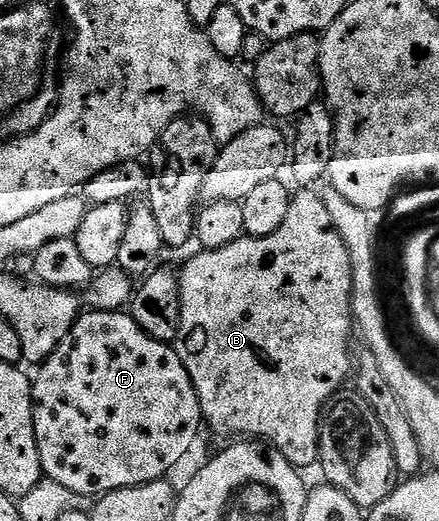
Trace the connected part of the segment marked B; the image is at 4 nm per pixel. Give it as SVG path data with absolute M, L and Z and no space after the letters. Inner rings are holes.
M301 189L290 198L289 208L287 209L287 218L284 219L283 225L279 225L279 229L275 229L275 233L271 233L267 237L242 237L231 241L231 245L223 245L223 249L215 249L214 251L206 251L204 249L198 250L198 255L194 259L189 259L185 263L185 268L180 268L179 278L181 281L181 324L179 325L179 333L175 340L175 346L179 357L183 361L183 365L187 369L187 373L191 377L191 381L195 385L197 390L197 396L199 397L199 405L201 406L201 414L204 422L213 431L218 431L221 435L233 435L229 437L256 437L261 441L268 441L277 450L283 453L283 457L287 457L287 461L292 467L298 469L306 469L316 464L319 460L319 433L321 432L321 412L325 410L325 403L328 399L336 395L338 391L342 390L346 386L345 383L345 370L347 372L351 367L351 351L349 353L349 338L355 335L355 324L353 322L353 308L351 306L351 300L353 297L353 274L351 273L351 257L349 256L349 250L347 245L343 245L343 237L339 237L339 233L333 227L331 221L331 213L327 213L327 205L324 198L320 194L316 195L316 190L313 189Z

